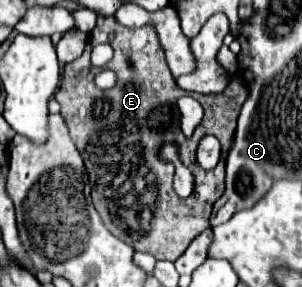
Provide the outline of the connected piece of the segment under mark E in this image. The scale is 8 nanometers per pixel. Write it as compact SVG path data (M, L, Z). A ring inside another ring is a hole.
M100 18L96 28L90 32L88 44L84 54L66 64L64 66L64 74L60 80L60 86L54 94L54 98L60 104L60 114L62 118L68 122L70 128L70 136L76 144L76 148L80 150L82 158L84 158L84 166L88 170L88 178L90 178L90 186L92 186L92 202L94 208L98 210L104 226L118 236L120 240L124 240L126 244L130 244L134 250L138 252L148 252L152 254L156 260L172 260L176 262L180 258L180 254L188 248L188 244L202 232L208 228L208 218L212 212L214 202L222 196L224 192L224 166L226 166L226 156L234 138L234 130L236 130L236 120L240 114L240 108L248 96L248 90L244 86L244 81L238 75L233 75L224 91L224 94L212 94L212 96L204 96L204 94L192 94L192 98L196 98L202 108L204 108L204 118L200 122L200 126L194 130L192 138L186 138L180 130L180 114L176 108L176 100L180 96L186 96L188 92L178 88L178 84L174 82L174 76L170 74L168 66L166 66L166 58L162 54L162 48L158 46L158 38L154 34L152 28L140 28L140 30L126 30L126 26L120 26L114 18ZM96 44L110 44L114 48L114 58L106 64L108 70L116 72L116 84L114 88L108 90L100 90L94 84L94 76L98 74L98 70L90 70L86 76L82 74L84 68L90 66L90 52ZM206 134L214 134L220 144L222 144L222 158L218 162L218 166L214 170L204 170L200 168L200 164L196 162L196 146L200 142L202 136ZM164 142L176 142L180 146L180 162L194 174L194 192L190 198L180 198L174 188L172 188L172 180L174 180L174 166L172 164L164 164L158 158L158 148ZM154 186L154 194L146 196L146 192Z

